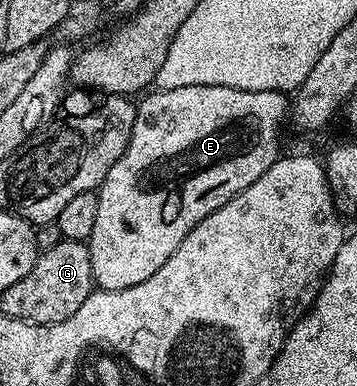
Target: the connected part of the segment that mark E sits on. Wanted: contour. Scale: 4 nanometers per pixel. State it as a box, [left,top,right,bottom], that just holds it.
[88,85,288,291]

